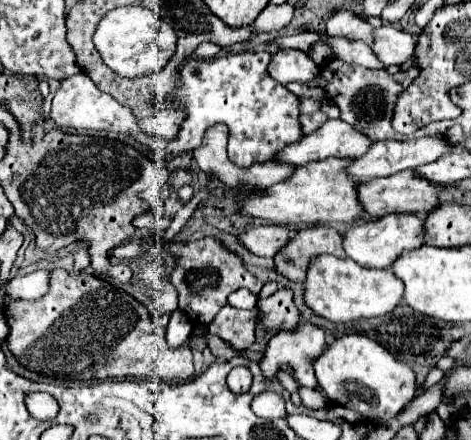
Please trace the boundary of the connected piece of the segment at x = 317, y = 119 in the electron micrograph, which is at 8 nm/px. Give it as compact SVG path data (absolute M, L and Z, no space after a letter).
M317 111L317 113L309 113L309 115L301 115L301 125L303 125L303 133L309 135L313 133L315 129L319 129L323 123L327 121L327 115L323 111Z

